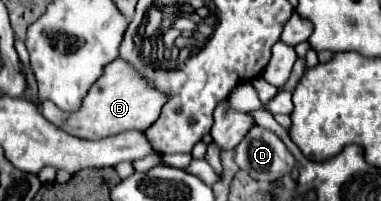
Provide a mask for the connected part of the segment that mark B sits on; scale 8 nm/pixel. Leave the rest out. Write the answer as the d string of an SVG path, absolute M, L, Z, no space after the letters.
M119 58L109 66L105 66L103 76L93 84L93 88L83 100L83 106L77 112L61 112L53 102L43 100L41 114L51 124L55 124L57 128L65 130L71 136L85 140L99 140L125 130L147 130L147 126L151 126L159 118L161 108L165 106L167 100L169 96L165 92L161 92L153 82L141 76L131 64Z

